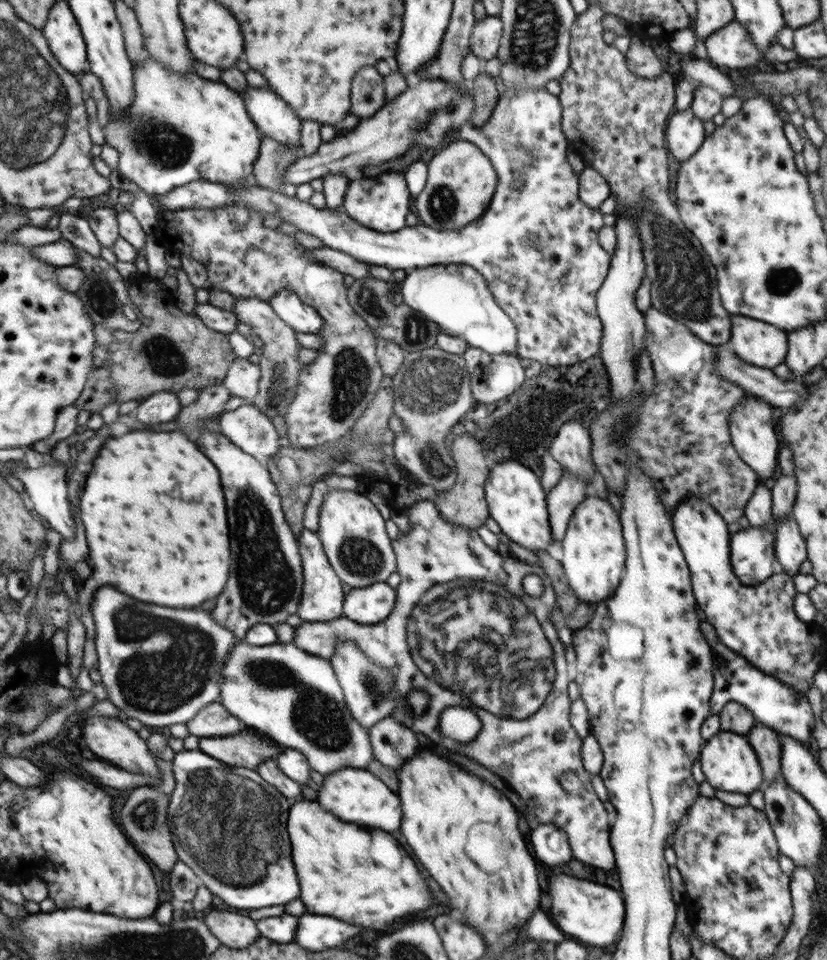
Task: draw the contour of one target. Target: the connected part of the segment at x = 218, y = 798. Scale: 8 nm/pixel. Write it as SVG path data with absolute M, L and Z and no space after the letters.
M183 749L176 753L169 763L176 781L172 791L169 822L172 834L176 838L174 841L179 860L185 862L199 876L202 884L215 897L218 896L222 902L234 908L264 909L269 906L280 906L298 898L300 884L290 858L292 848L286 832L286 816L290 810L288 798L280 794L278 806L278 790L256 771L220 762L219 759L204 754L204 751L199 749Z

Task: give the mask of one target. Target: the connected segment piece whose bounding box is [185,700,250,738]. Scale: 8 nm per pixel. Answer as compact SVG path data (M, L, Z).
M219 700L200 709L195 718L185 723L189 734L194 734L199 738L234 736L233 734L239 733L241 730L250 729L241 720L232 716Z

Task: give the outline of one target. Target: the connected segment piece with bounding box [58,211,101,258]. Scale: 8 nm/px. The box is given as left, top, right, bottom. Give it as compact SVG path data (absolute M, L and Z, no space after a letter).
M71 211L61 213L58 228L66 242L77 249L84 249L91 256L101 257L101 244L92 232L88 220L79 213Z

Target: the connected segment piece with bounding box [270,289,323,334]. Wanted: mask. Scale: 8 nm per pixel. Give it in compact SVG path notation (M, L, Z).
M279 290L270 300L272 310L295 332L317 334L322 328L323 320L320 313L300 300L291 290Z

